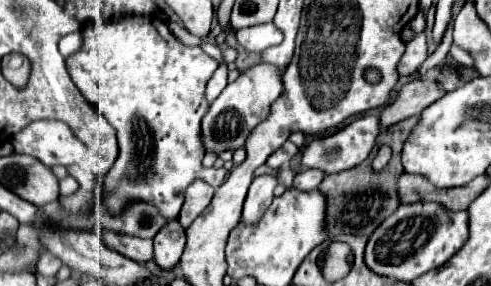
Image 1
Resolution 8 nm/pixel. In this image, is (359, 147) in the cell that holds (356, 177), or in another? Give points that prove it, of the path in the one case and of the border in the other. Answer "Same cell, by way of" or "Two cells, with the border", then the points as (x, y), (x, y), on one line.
Two cells, with the border (326, 175), (348, 171), (349, 168), (354, 168), (364, 163), (372, 155), (372, 151), (376, 147), (377, 138), (380, 136), (383, 128)

